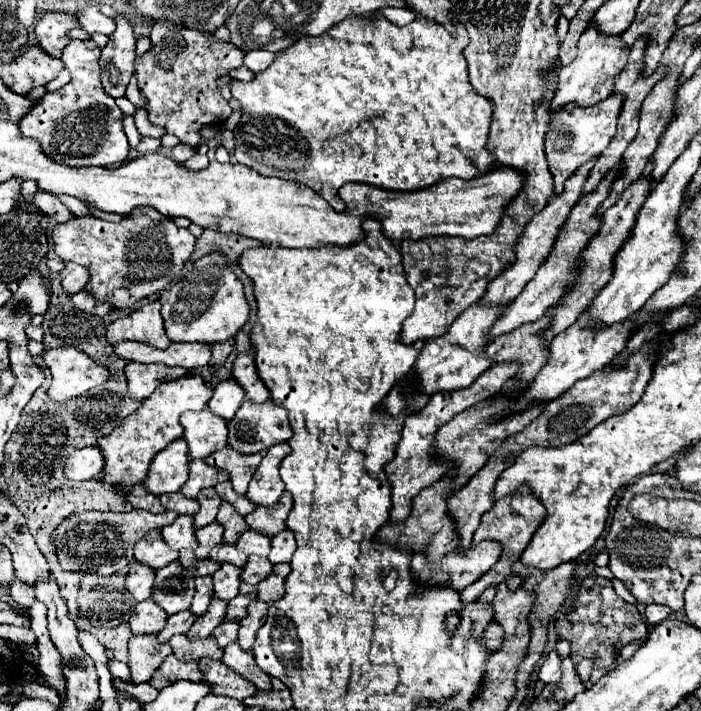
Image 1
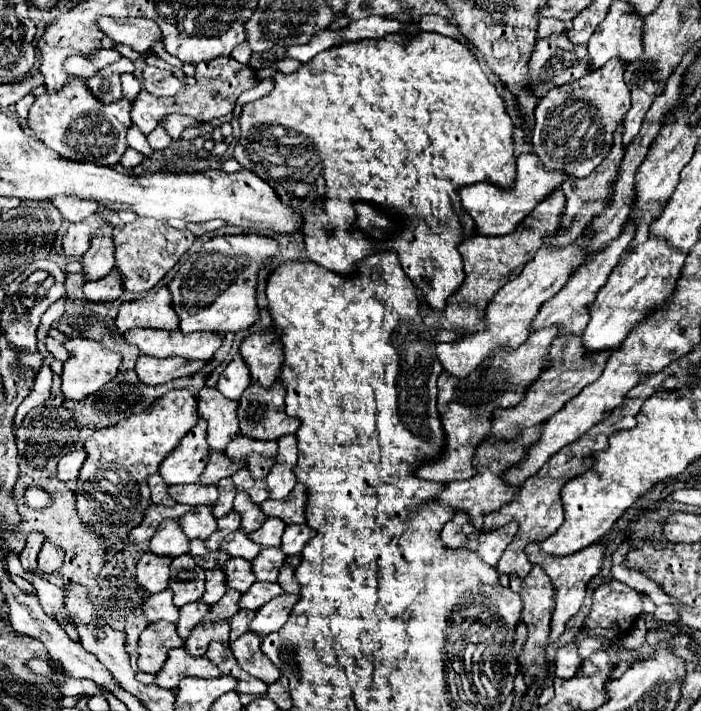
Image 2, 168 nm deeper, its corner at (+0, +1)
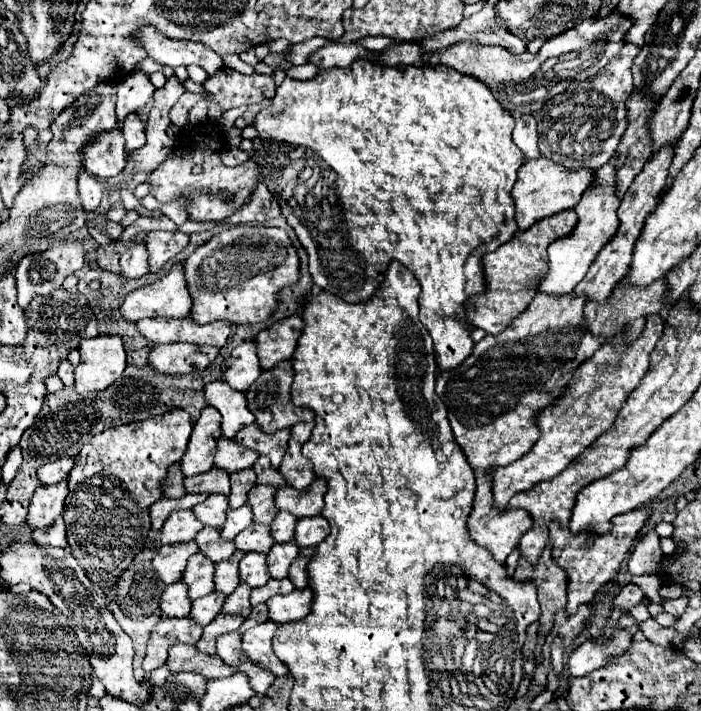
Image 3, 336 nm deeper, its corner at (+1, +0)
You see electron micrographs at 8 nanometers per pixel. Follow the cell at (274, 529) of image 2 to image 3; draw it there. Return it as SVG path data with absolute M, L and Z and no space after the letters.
M278 512L278 516L272 522L272 536L276 542L288 542L294 538L294 528L296 528L298 518L294 518L290 512Z

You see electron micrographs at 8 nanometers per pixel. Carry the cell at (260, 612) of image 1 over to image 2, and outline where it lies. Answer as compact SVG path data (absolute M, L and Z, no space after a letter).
M283 593L275 599L271 599L255 613L255 617L249 623L249 631L255 631L255 635L259 635L259 637L279 631L285 625L285 621L289 619L289 613L291 613L293 605L297 603L297 599L299 599L299 595L291 595L291 593Z

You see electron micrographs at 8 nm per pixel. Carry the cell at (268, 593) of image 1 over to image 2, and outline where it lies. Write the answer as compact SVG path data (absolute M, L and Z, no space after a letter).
M287 557L285 561L287 563L281 567L277 583L283 587L285 593L299 593L299 583L295 579L295 567L299 563L299 557Z

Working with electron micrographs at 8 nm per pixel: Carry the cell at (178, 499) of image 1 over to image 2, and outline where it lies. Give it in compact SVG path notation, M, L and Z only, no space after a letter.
M191 483L191 485L175 485L169 487L169 495L177 501L177 503L185 503L185 505L215 505L219 493L217 493L217 485L203 485L203 483Z

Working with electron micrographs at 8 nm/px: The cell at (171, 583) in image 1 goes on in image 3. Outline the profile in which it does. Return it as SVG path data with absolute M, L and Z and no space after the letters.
M200 552L194 554L188 560L182 582L188 584L192 600L214 592L214 562L206 560L206 556L202 556Z

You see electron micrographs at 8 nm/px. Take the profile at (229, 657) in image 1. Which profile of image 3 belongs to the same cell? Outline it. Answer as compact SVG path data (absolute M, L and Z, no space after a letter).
M270 620L254 626L252 630L244 632L242 648L252 658L252 662L256 662L258 666L270 670L274 676L286 676L288 674L286 664L282 664L272 650L272 638L276 634L276 628L278 628L278 624L274 624Z

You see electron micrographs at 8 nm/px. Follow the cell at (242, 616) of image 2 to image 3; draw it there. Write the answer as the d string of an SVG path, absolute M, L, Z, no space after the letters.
M256 604L256 606L252 608L252 614L246 618L246 624L242 624L240 632L244 634L246 630L250 630L250 628L254 628L254 626L258 626L260 622L266 622L266 620L268 620L268 608L266 608L266 604Z

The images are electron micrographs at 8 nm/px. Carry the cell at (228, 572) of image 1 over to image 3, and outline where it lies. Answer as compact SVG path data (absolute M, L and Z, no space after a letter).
M248 552L240 562L240 580L252 588L266 584L270 580L270 574L266 574L266 554Z

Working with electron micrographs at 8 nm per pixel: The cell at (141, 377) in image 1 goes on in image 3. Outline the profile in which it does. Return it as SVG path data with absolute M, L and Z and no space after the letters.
M164 344L150 352L150 366L166 374L190 374L208 368L218 356L214 346L198 344Z

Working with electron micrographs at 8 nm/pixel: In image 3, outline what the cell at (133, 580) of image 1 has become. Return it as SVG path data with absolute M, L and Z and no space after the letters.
M190 540L186 544L166 544L160 548L160 552L152 560L152 568L160 576L164 584L174 584L182 578L182 572L186 568L186 562L192 554L198 552L196 540Z

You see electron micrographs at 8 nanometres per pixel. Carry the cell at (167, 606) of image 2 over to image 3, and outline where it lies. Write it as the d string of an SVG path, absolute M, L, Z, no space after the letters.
M174 582L172 586L166 588L166 592L162 594L162 602L160 608L170 616L170 618L184 618L190 614L192 602L188 596L188 588L182 582Z

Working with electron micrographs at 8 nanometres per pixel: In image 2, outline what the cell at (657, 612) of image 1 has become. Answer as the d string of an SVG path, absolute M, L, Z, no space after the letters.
M659 605L653 613L653 619L659 623L677 623L679 615L677 615L677 609L673 605Z

